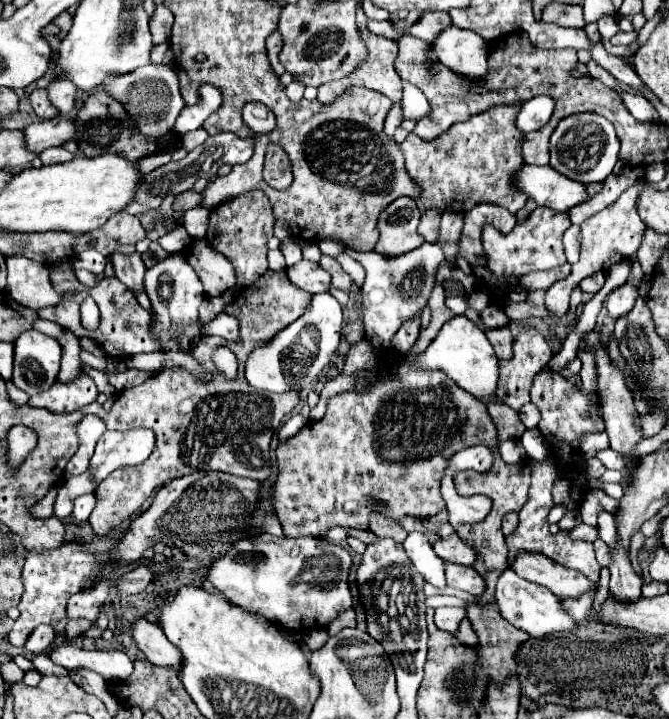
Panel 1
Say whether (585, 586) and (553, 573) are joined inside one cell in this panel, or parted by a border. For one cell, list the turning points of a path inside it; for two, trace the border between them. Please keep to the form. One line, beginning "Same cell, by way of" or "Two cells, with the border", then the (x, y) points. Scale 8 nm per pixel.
Same cell, by way of (567, 584)

